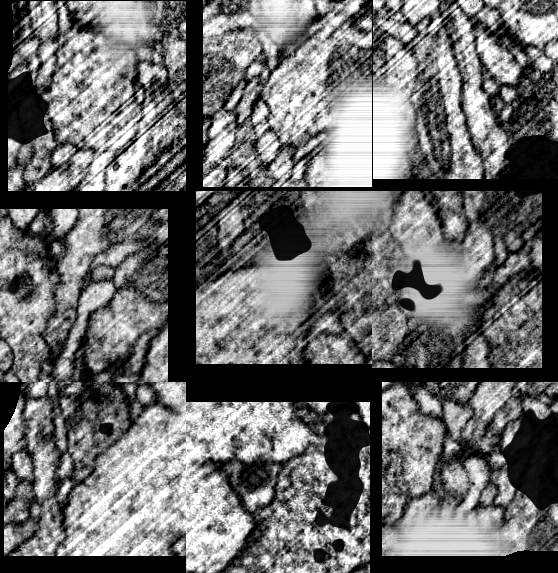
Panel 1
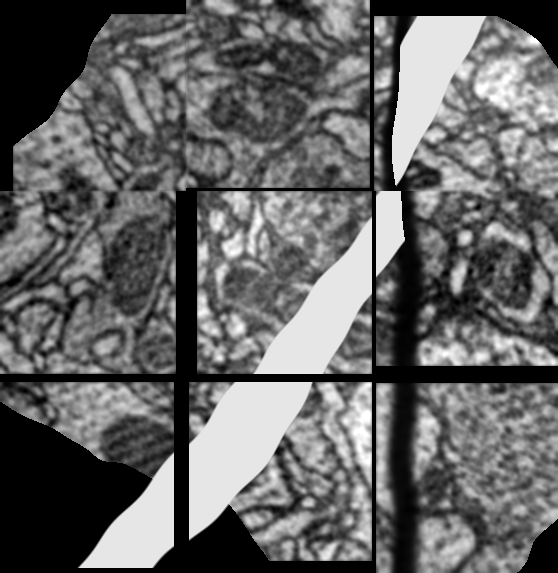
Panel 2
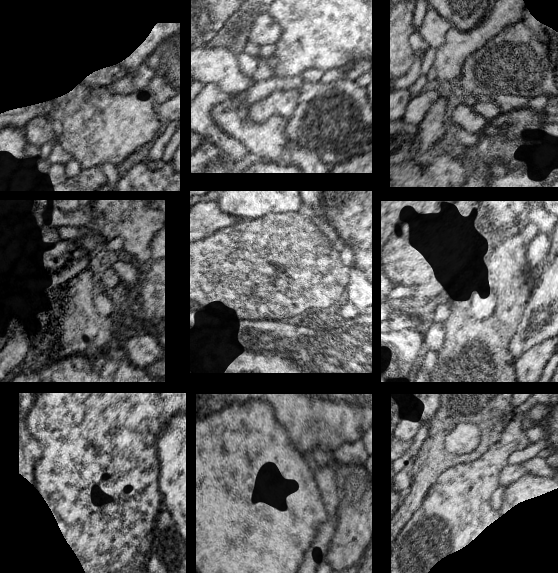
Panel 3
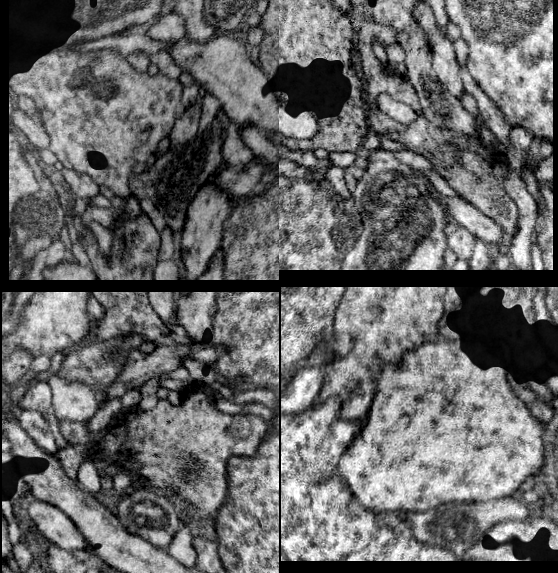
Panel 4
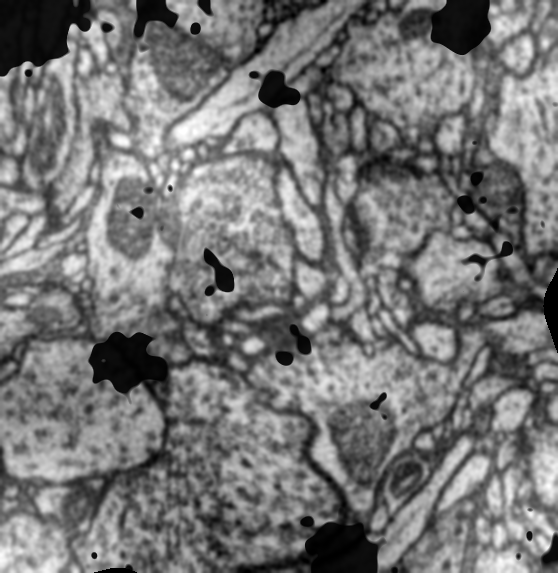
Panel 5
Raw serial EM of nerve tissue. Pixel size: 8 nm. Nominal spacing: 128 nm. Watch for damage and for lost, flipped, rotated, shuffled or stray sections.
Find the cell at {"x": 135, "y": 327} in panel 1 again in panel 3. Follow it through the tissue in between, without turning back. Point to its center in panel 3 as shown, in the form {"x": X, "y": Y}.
{"x": 362, "y": 508}

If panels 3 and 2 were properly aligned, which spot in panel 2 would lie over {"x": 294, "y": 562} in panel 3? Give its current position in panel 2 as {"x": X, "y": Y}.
{"x": 367, "y": 482}

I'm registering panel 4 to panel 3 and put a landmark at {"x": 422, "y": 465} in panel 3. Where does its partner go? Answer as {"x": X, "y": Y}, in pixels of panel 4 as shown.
{"x": 498, "y": 246}

